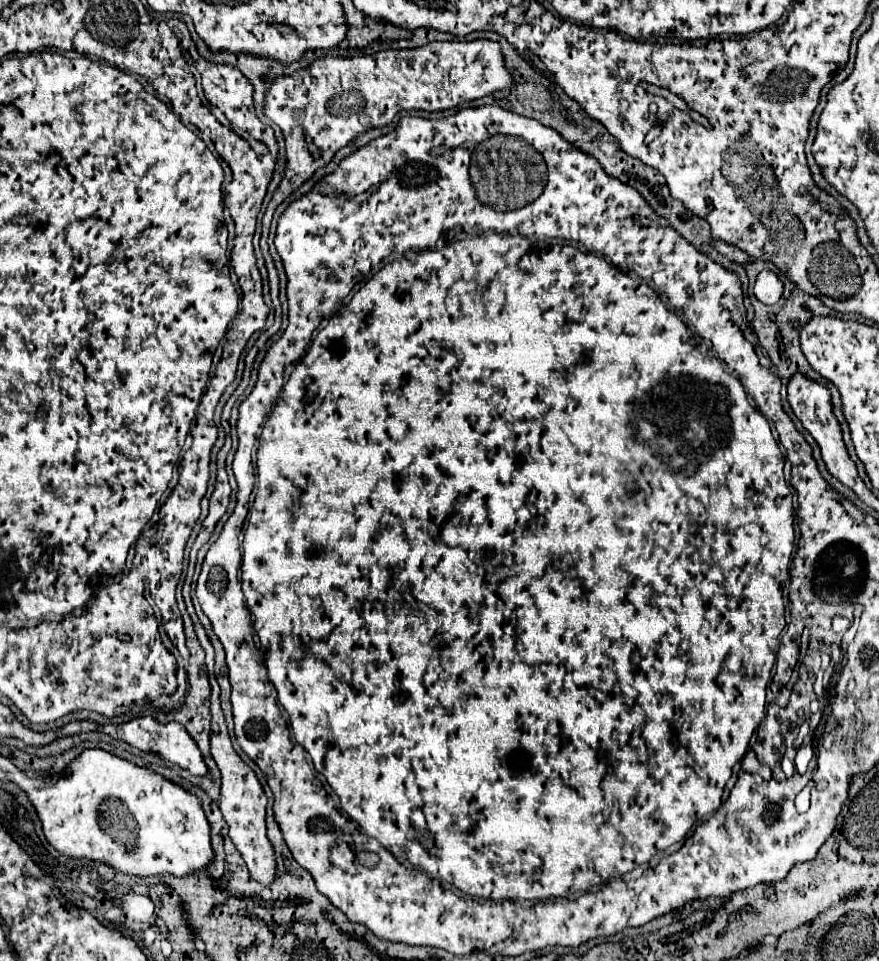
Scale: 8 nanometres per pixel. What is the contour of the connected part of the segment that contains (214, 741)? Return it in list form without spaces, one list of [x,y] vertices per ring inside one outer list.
[[[185,580],[185,586],[183,586],[183,596],[185,596],[185,604],[187,604],[187,612],[191,614],[193,622],[195,622],[195,632],[197,632],[197,638],[207,654],[207,670],[209,670],[209,680],[211,680],[211,754],[213,754],[213,760],[217,762],[219,770],[221,770],[221,798],[219,798],[219,810],[229,826],[229,836],[233,840],[233,844],[237,846],[237,850],[241,852],[247,868],[249,868],[249,874],[255,882],[263,884],[263,886],[271,886],[275,880],[277,880],[277,860],[275,860],[275,852],[273,852],[273,844],[269,842],[267,838],[267,826],[265,826],[265,806],[267,806],[267,796],[265,796],[265,790],[263,786],[259,784],[255,772],[241,760],[241,756],[233,750],[231,746],[231,738],[229,738],[229,732],[227,732],[227,726],[225,726],[225,718],[223,718],[223,712],[221,712],[221,706],[219,706],[219,684],[217,684],[217,678],[215,678],[215,672],[213,672],[213,646],[211,646],[211,640],[207,638],[205,630],[203,630],[203,624],[199,622],[197,614],[195,614],[195,608],[191,604],[191,596],[189,596],[189,590],[191,590],[191,580]]]

